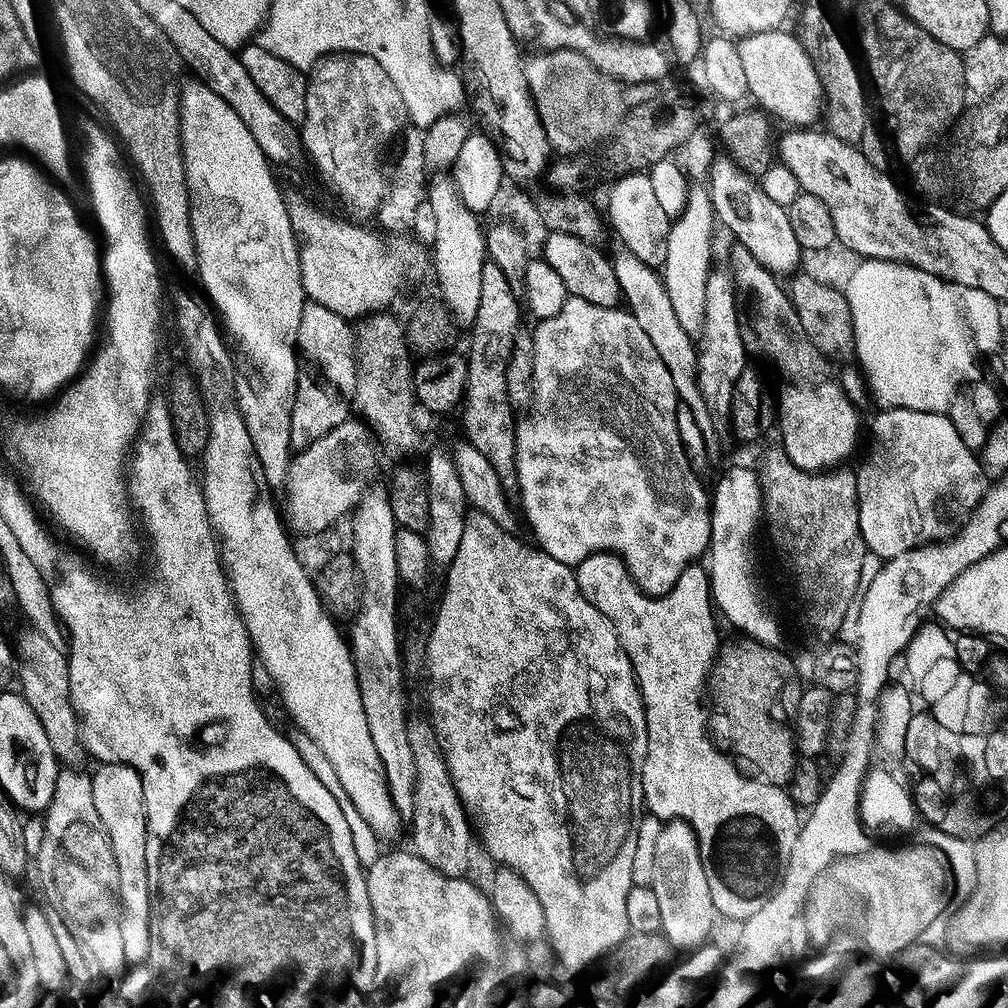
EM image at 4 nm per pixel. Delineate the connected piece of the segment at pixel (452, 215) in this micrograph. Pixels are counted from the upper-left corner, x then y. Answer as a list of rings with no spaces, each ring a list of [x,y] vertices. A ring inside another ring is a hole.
[[[436,172],[429,177],[426,202],[433,207],[433,215],[437,221],[437,237],[432,251],[439,297],[451,310],[459,325],[471,325],[477,317],[482,290],[482,266],[487,261],[483,227],[480,228],[477,213],[472,212],[462,201],[449,173]]]

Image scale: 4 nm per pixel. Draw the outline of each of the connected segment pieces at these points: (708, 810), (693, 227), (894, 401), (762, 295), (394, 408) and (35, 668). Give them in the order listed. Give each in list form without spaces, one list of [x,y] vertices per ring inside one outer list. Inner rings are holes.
[[[596,552],[588,555],[580,564],[575,565],[576,581],[579,589],[582,590],[583,597],[586,598],[604,617],[611,623],[615,630],[616,641],[619,647],[627,654],[631,662],[632,671],[636,675],[636,685],[640,688],[640,697],[644,703],[644,717],[646,718],[646,734],[648,735],[648,749],[644,765],[638,777],[638,792],[644,796],[644,804],[648,807],[647,811],[661,822],[672,820],[684,820],[692,827],[693,833],[697,838],[697,845],[701,852],[701,862],[704,864],[706,879],[709,882],[710,894],[712,895],[712,906],[717,913],[736,912],[740,908],[740,900],[756,900],[767,897],[775,889],[783,871],[788,866],[788,859],[794,850],[796,835],[800,832],[799,811],[787,791],[781,786],[774,786],[761,778],[751,780],[748,776],[743,776],[738,769],[732,765],[731,755],[723,756],[718,749],[712,745],[712,740],[708,737],[708,728],[704,725],[704,708],[700,705],[700,699],[706,694],[706,683],[711,671],[711,667],[718,652],[716,648],[716,634],[714,632],[714,605],[711,601],[711,584],[708,581],[707,569],[700,564],[685,565],[678,582],[674,584],[666,595],[649,596],[634,582],[628,568],[624,564],[623,557],[616,553]]]
[[[689,187],[688,199],[679,216],[671,221],[664,247],[662,279],[670,306],[689,334],[699,333],[706,310],[706,278],[712,264],[712,200],[704,200],[704,188]],[[712,264],[712,265],[711,265]]]
[[[865,259],[842,291],[852,315],[854,356],[860,359],[858,364],[866,377],[871,399],[876,399],[881,409],[905,408],[947,413],[952,399],[965,383],[972,363],[983,352],[996,352],[1000,348],[1002,304],[986,294],[986,290],[950,284],[908,264]]]
[[[741,244],[731,245],[732,253],[728,256],[727,267],[732,274],[736,287],[736,313],[740,323],[740,333],[744,343],[745,353],[749,357],[761,356],[776,367],[780,375],[780,396],[778,392],[778,428],[780,424],[779,447],[786,458],[794,466],[804,472],[827,472],[843,465],[844,460],[856,448],[856,435],[860,432],[860,416],[857,405],[853,404],[834,375],[830,360],[814,348],[800,329],[796,319],[796,309],[792,304],[785,285],[779,284],[777,273],[771,272],[758,258],[750,254]]]
[[[391,311],[374,312],[371,316],[365,316],[355,325],[356,338],[356,395],[354,397],[355,411],[368,425],[371,435],[380,439],[380,444],[392,456],[404,456],[416,448],[418,433],[416,424],[411,421],[411,410],[417,404],[412,394],[413,361],[408,361],[410,349],[404,338],[404,324],[392,317]]]
[[[24,626],[16,640],[14,638],[14,660],[18,665],[18,678],[20,674],[18,691],[30,710],[38,714],[38,722],[42,722],[42,730],[46,730],[46,738],[50,738],[57,761],[68,766],[79,765],[79,760],[85,759],[86,753],[80,743],[80,723],[76,721],[76,711],[70,698],[67,655],[61,649],[50,646],[42,633],[31,626]]]

